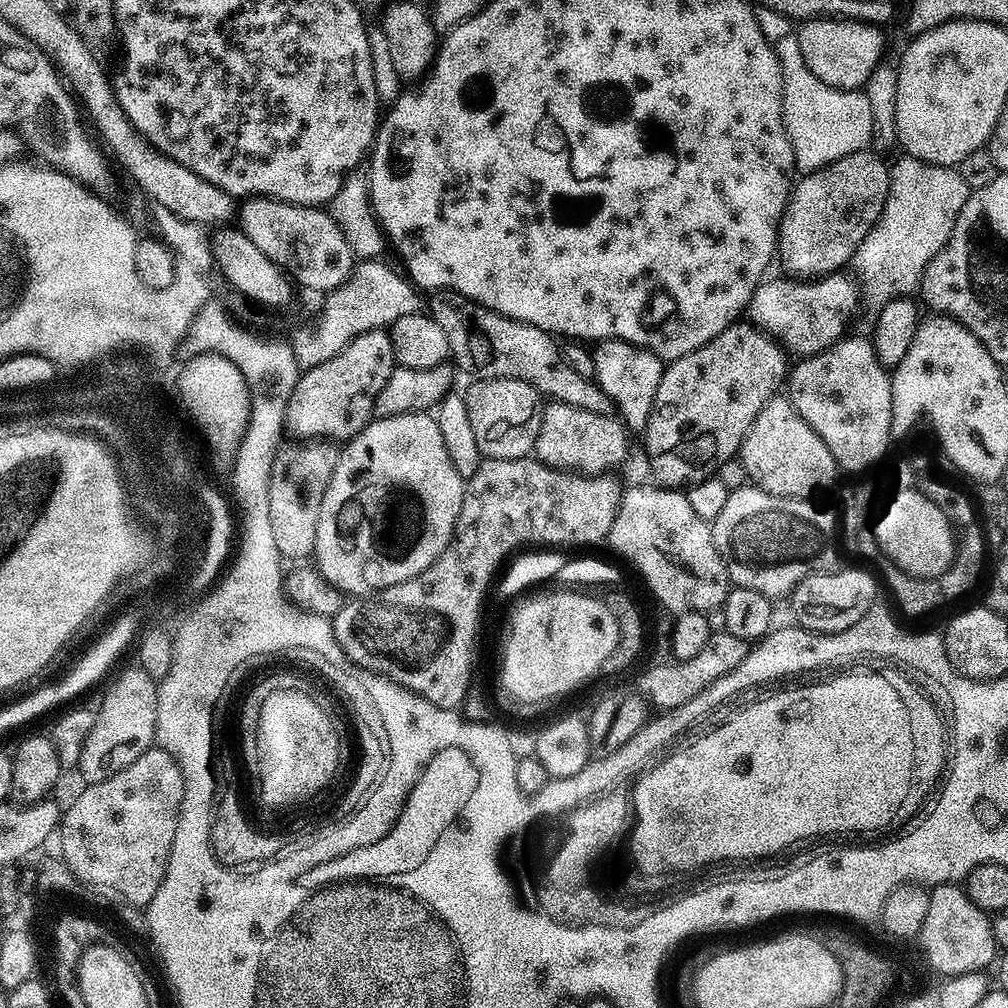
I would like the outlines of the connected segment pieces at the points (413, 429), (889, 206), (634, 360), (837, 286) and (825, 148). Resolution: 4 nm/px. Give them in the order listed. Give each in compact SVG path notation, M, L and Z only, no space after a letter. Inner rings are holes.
M414 412L411 416L389 416L369 423L341 451L334 478L326 490L316 531L315 567L337 592L349 592L352 598L364 598L356 596L367 592L379 594L418 578L438 562L455 538L465 491L466 481L454 470L450 454L446 454L446 442L442 442L435 415Z
M903 159L896 165L891 165L892 185L888 191L884 214L866 238L866 242L862 242L862 246L856 251L854 261L854 269L856 268L857 272L855 275L859 283L866 286L867 295L868 292L872 295L876 306L907 297L915 288L917 291L930 262L934 262L934 258L938 258L940 251L950 242L950 234L958 222L958 214L962 214L962 206L966 206L970 195L967 179L956 168L939 168L921 160Z
M600 346L597 348L600 349L596 352L595 379L618 409L619 419L633 433L643 433L656 408L658 386L664 380L665 365L656 356L631 346Z
M848 274L792 282L796 284L761 283L752 296L751 323L775 336L789 353L797 352L800 358L811 358L829 352L849 335L848 323L860 304L860 292L862 296L861 285L851 275L844 275Z
M803 55L783 57L782 75L784 78L784 126L788 129L788 138L798 149L798 156L808 163L809 173L819 172L831 164L837 164L842 158L859 152L869 151L876 140L876 115L863 91L845 92L843 88L826 86L808 69Z

